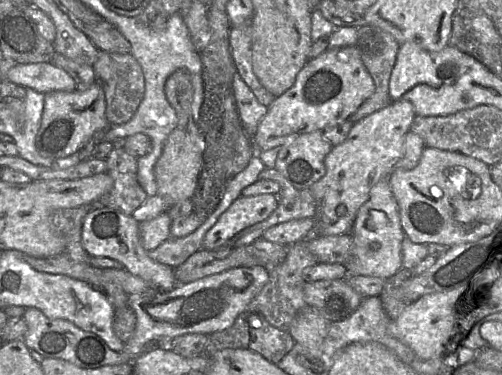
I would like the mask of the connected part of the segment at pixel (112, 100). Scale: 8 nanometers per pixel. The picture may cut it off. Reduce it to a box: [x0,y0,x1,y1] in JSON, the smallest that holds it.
[93,50,145,125]

